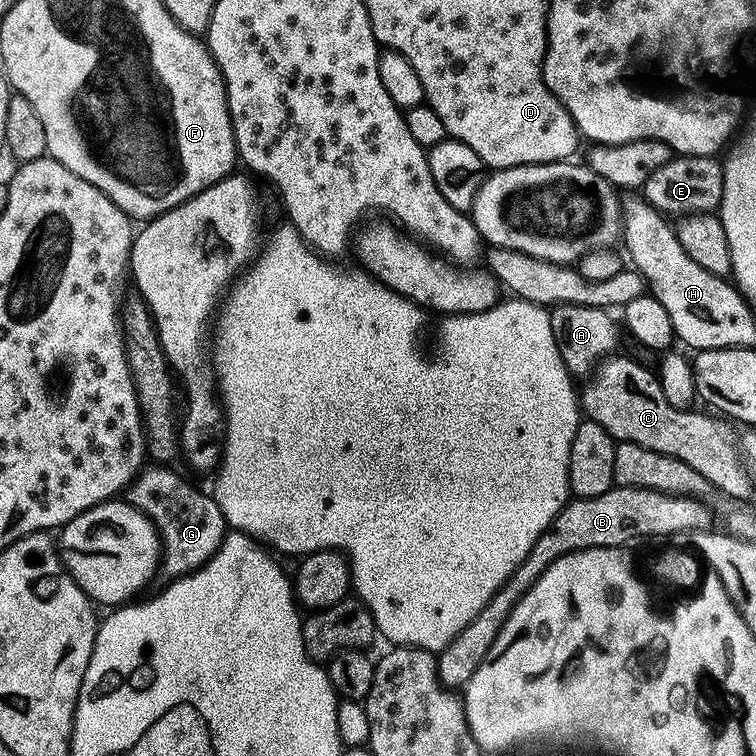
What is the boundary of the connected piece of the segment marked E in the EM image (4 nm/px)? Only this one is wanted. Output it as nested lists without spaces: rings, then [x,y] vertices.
[[[673,155],[666,162],[666,166],[658,166],[650,178],[646,178],[642,189],[643,199],[647,200],[657,212],[664,213],[665,217],[683,218],[685,216],[698,216],[712,214],[720,207],[720,199],[724,193],[724,170],[721,161],[716,156],[681,156]]]

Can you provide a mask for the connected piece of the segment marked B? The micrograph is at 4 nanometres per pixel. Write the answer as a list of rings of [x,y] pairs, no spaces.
[[[619,486],[606,490],[606,494],[598,494],[598,498],[569,499],[554,522],[546,526],[538,542],[534,542],[530,554],[526,554],[518,570],[514,570],[514,574],[510,574],[507,582],[496,591],[494,598],[478,610],[474,622],[463,628],[436,656],[436,669],[445,688],[460,690],[468,685],[478,666],[482,666],[490,646],[494,646],[494,638],[498,638],[516,603],[560,556],[583,548],[624,548],[624,540],[631,536],[672,536],[675,532],[695,534],[711,525],[708,523],[712,516],[704,503],[703,499],[695,496],[671,496],[669,492]]]

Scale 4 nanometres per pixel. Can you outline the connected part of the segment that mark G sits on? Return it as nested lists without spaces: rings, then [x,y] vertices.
[[[168,466],[145,467],[126,490],[126,499],[152,520],[160,536],[159,571],[175,578],[197,572],[216,553],[224,541],[226,525],[215,495],[199,492],[190,481],[170,469]]]

